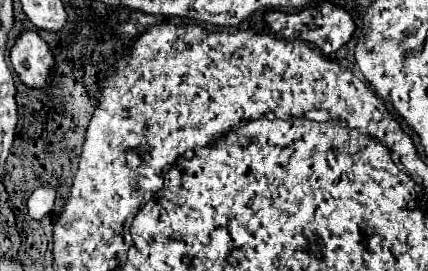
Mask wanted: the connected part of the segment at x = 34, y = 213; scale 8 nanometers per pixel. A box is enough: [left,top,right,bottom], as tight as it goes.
[27,187,55,221]

